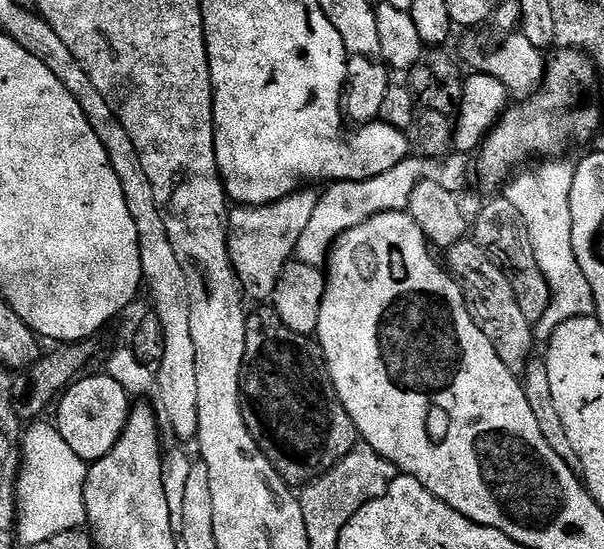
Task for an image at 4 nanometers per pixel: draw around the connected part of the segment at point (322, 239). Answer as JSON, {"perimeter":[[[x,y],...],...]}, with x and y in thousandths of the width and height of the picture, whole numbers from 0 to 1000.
{"perimeter":[[[748,277],[738,288],[728,290],[677,284],[664,291],[664,299],[644,306],[644,313],[616,317],[611,328],[543,337],[536,344],[541,348],[528,353],[528,370],[525,379],[518,379],[518,395],[513,397],[505,423],[498,423],[488,470],[513,485],[533,486],[546,464],[548,450],[566,426],[578,423],[578,415],[591,415],[591,408],[608,404],[618,393],[646,383],[672,384],[680,373],[684,342],[690,342],[690,335],[700,330],[730,335],[737,350],[765,355],[780,324],[783,332],[781,282]]]}

